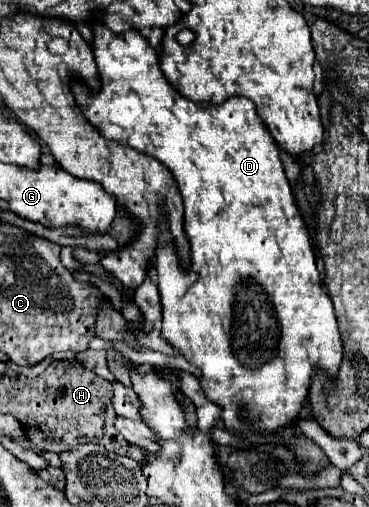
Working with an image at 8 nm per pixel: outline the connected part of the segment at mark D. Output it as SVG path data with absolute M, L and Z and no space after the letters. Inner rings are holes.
M92 20L92 52L94 52L94 60L98 66L98 80L100 86L92 88L88 86L78 74L70 76L70 90L80 106L80 110L84 112L84 116L88 118L88 122L98 128L100 136L118 144L126 144L142 154L154 156L158 162L162 162L164 166L168 166L168 170L174 174L176 182L178 182L178 190L182 194L184 200L184 230L188 234L188 242L190 242L190 254L192 254L192 266L188 270L182 270L178 266L178 258L176 258L176 246L172 240L172 235L168 230L168 224L164 218L160 222L160 246L158 246L158 254L156 254L156 276L158 276L158 292L162 298L162 336L176 346L184 358L192 364L196 364L202 370L202 388L206 392L206 396L216 402L222 408L222 420L226 424L228 430L262 430L262 432L274 432L286 424L294 424L294 420L300 416L300 410L304 406L304 400L308 396L308 388L310 388L310 378L314 374L314 368L322 368L326 370L330 376L336 374L340 360L342 360L342 340L340 340L340 332L336 326L336 316L334 316L334 308L332 302L322 286L320 280L320 272L316 268L316 258L314 258L314 250L312 250L312 242L308 236L308 228L298 212L298 206L294 202L288 178L284 174L282 162L278 158L278 146L272 138L272 134L266 130L262 118L256 112L254 102L250 102L244 96L232 96L228 100L224 100L222 104L212 104L212 102L192 102L186 96L182 96L162 74L160 66L158 66L158 58L156 58L156 50L148 44L148 40L138 32L138 30L126 30L122 34L114 34L112 30L108 30L102 22ZM246 410L250 424L242 424L238 420L238 412Z

